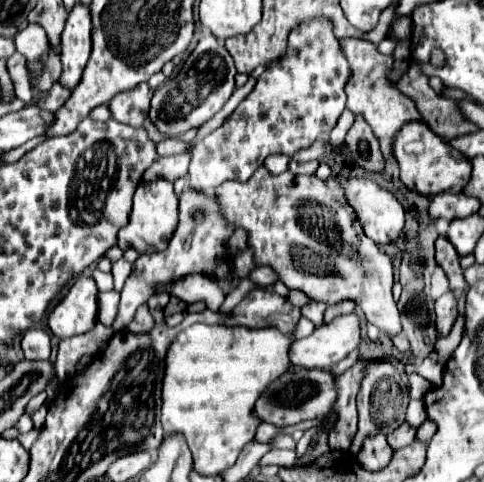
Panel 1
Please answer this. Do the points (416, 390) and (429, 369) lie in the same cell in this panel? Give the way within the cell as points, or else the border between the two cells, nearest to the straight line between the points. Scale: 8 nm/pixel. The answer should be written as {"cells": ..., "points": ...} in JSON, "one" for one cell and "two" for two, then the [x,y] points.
{"cells":"two","points":[[408,376],[410,376],[413,373],[417,373],[417,375],[421,375],[421,377],[424,377],[425,379],[429,380],[432,383],[432,388]]}

